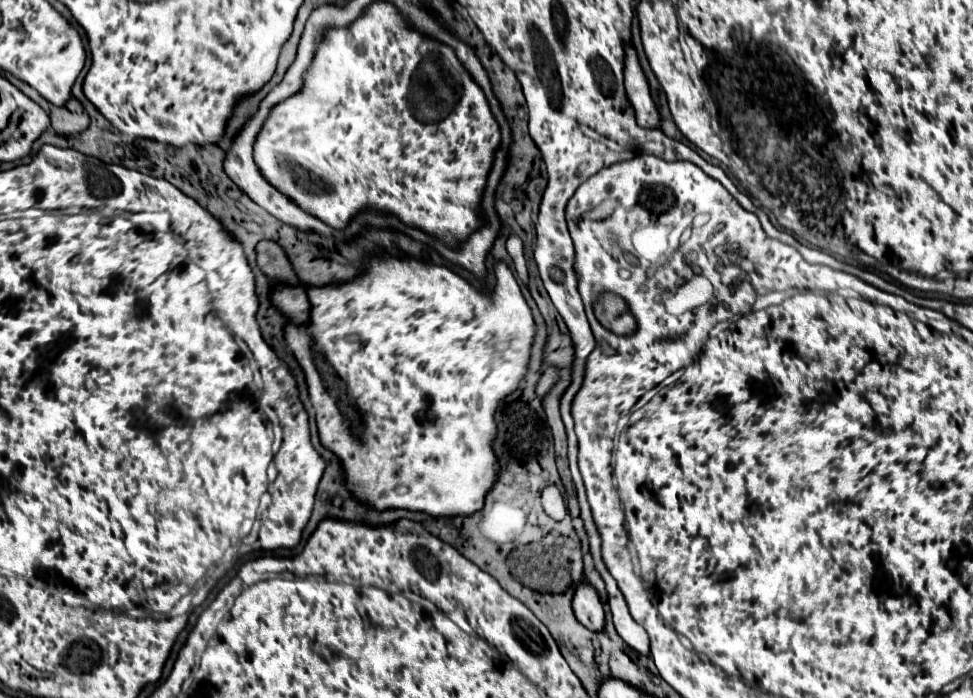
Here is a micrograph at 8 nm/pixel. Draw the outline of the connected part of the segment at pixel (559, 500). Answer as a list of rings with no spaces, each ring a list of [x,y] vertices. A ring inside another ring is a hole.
[[[548,486],[544,492],[542,492],[542,504],[544,504],[544,510],[550,518],[554,520],[562,520],[566,516],[566,504],[564,504],[564,496],[562,492],[556,488],[556,486]]]

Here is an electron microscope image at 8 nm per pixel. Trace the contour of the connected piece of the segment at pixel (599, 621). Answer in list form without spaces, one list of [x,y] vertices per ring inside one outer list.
[[[580,584],[580,588],[576,588],[572,608],[578,622],[584,624],[588,630],[592,632],[604,630],[604,608],[596,590],[590,584]]]

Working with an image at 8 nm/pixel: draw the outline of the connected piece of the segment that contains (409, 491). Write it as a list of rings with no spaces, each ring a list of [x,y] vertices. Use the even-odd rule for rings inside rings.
[[[384,252],[380,256],[368,256],[368,258],[364,258],[364,262],[366,262],[368,272],[354,278],[354,280],[348,280],[344,284],[324,284],[324,286],[318,286],[318,288],[308,286],[306,294],[308,294],[308,300],[310,300],[310,306],[312,306],[308,324],[298,326],[298,324],[292,324],[292,322],[284,322],[286,346],[290,348],[290,352],[294,354],[296,362],[298,362],[298,366],[304,372],[310,402],[316,410],[320,442],[326,450],[334,452],[336,458],[340,460],[340,464],[346,472],[346,478],[344,478],[346,488],[354,494],[356,502],[360,502],[362,506],[366,506],[370,510],[376,510],[376,512],[410,510],[410,512],[424,512],[432,518],[470,516],[474,512],[480,512],[484,508],[486,494],[494,488],[494,484],[496,484],[496,480],[502,472],[500,470],[502,466],[500,466],[500,462],[498,462],[498,458],[492,450],[492,442],[496,440],[494,412],[506,396],[510,396],[518,390],[520,380],[524,380],[524,376],[528,372],[530,352],[532,352],[534,338],[536,338],[536,322],[534,322],[532,310],[526,304],[526,300],[520,292],[520,286],[518,286],[516,278],[514,278],[514,274],[512,274],[512,270],[508,268],[506,262],[494,264],[496,286],[494,286],[492,294],[484,294],[484,292],[476,290],[474,286],[468,284],[468,280],[454,274],[446,266],[424,264],[424,262],[412,260],[412,258],[396,258],[396,256],[390,256],[388,252]],[[348,334],[356,334],[358,340],[356,342],[346,342],[344,336],[348,336]],[[344,378],[348,378],[348,382],[350,380],[354,382],[354,394],[350,394],[352,390],[350,390],[350,386],[346,386]]]

